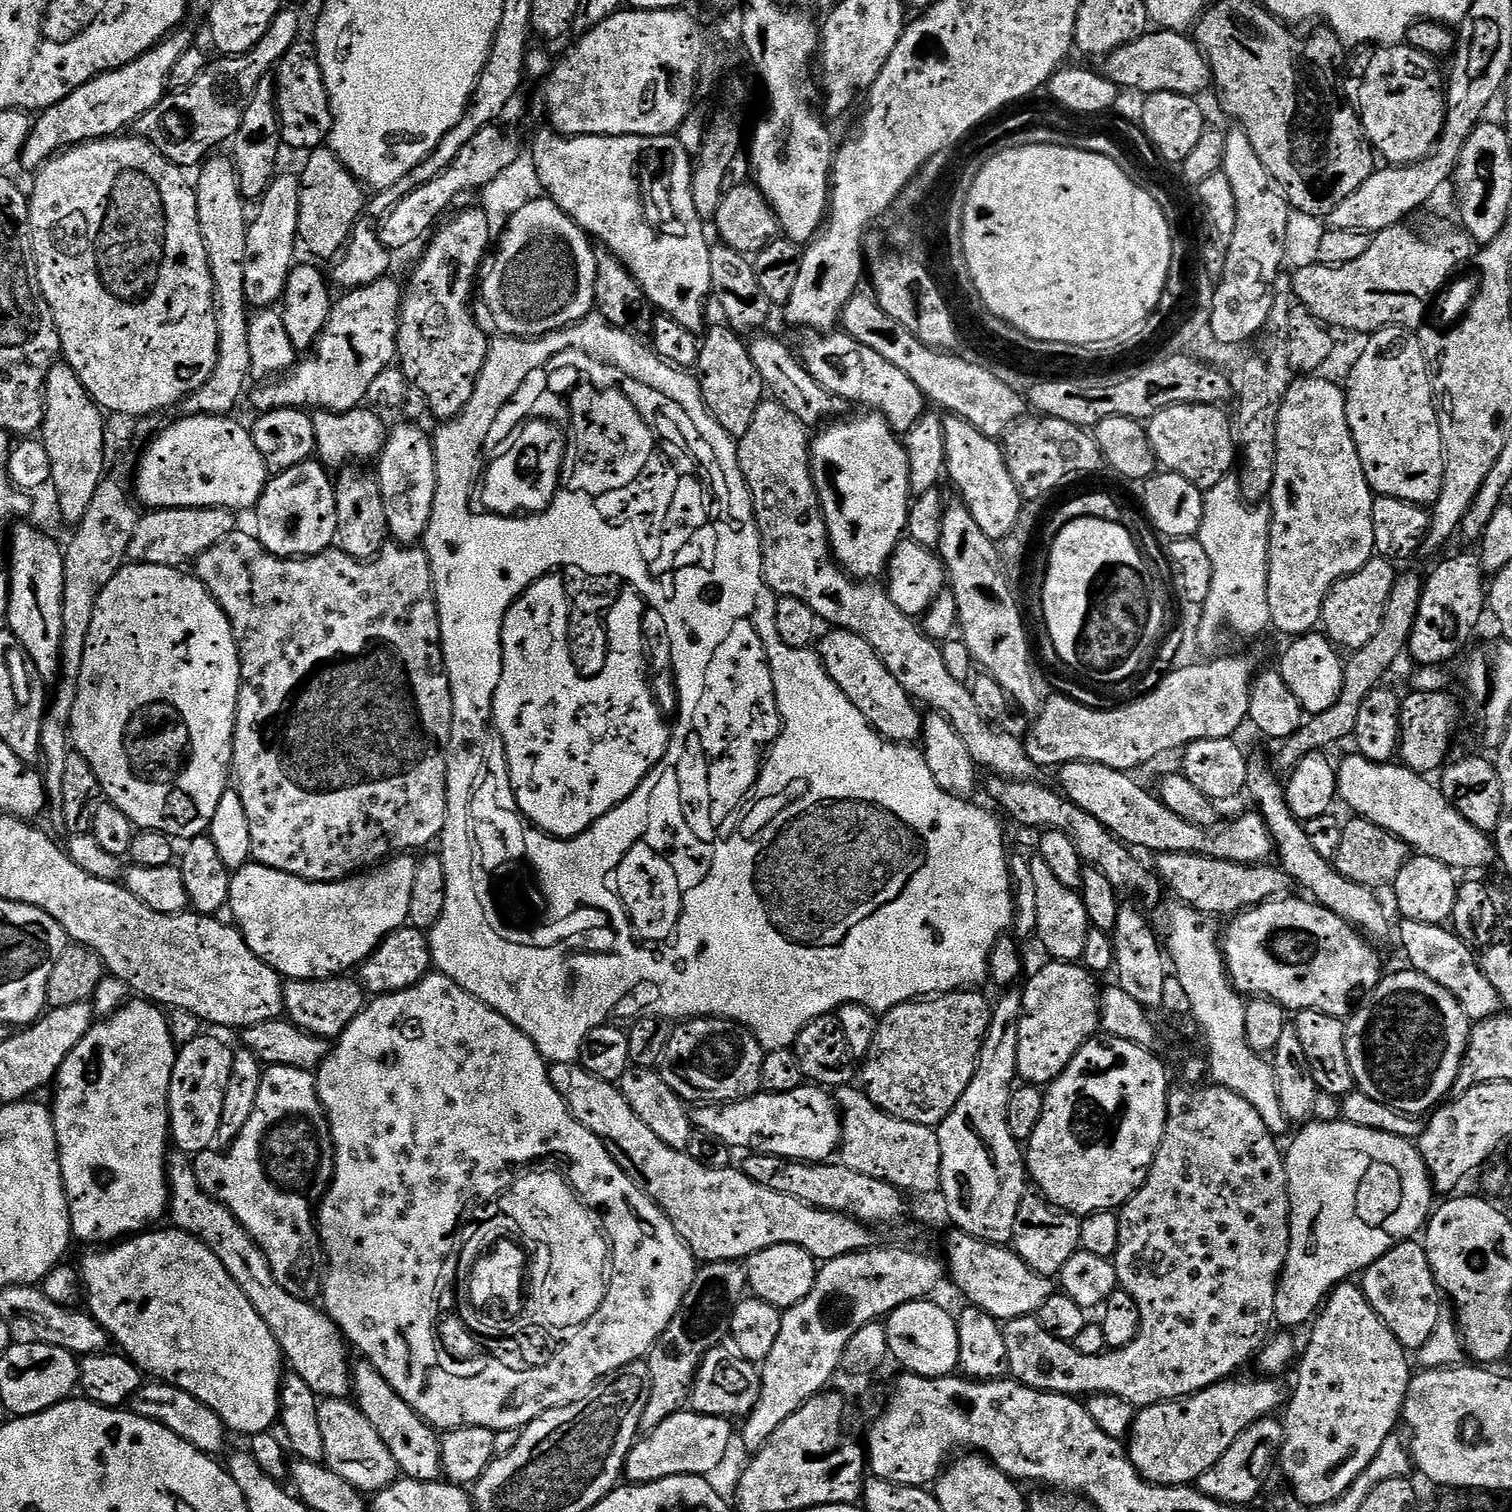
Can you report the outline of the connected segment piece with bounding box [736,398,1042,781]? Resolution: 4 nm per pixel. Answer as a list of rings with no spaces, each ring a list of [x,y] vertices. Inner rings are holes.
[[[765,398],[760,401],[758,410],[754,414],[754,422],[750,422],[750,430],[746,430],[746,434],[739,437],[736,453],[738,454],[738,462],[740,469],[744,475],[744,480],[748,484],[748,493],[752,495],[752,515],[756,518],[756,525],[760,531],[760,544],[764,548],[764,580],[769,588],[776,593],[777,597],[789,596],[790,598],[800,599],[814,612],[816,617],[826,625],[831,626],[836,630],[845,632],[853,632],[862,638],[866,638],[866,642],[870,642],[870,646],[874,646],[874,650],[878,654],[878,658],[882,658],[882,662],[886,666],[886,670],[890,670],[890,674],[894,674],[894,678],[898,678],[898,686],[902,686],[902,690],[906,690],[913,701],[919,702],[921,705],[929,704],[927,707],[934,712],[940,712],[948,719],[950,724],[954,726],[954,730],[958,730],[958,735],[962,737],[962,743],[966,745],[966,750],[970,750],[970,758],[974,758],[974,762],[981,769],[993,768],[991,771],[997,776],[1003,776],[1006,780],[1035,780],[1039,781],[1042,776],[1042,770],[1032,761],[1030,754],[1026,754],[1024,749],[1024,740],[1021,737],[1011,736],[1008,730],[1001,730],[989,722],[979,710],[975,702],[975,696],[972,693],[971,687],[965,681],[953,678],[950,674],[950,669],[946,667],[946,658],[942,658],[942,647],[937,641],[924,633],[923,627],[913,617],[902,614],[902,610],[898,610],[898,606],[894,606],[894,602],[888,596],[887,587],[878,585],[876,582],[865,582],[855,579],[848,575],[843,568],[836,562],[836,557],[832,554],[832,543],[828,540],[828,527],[824,521],[824,511],[820,508],[820,495],[816,492],[816,483],[812,481],[812,453],[810,451],[810,435],[809,429],[798,418],[794,418],[794,414],[790,414],[790,410],[786,410],[786,406],[782,406],[776,400]]]

